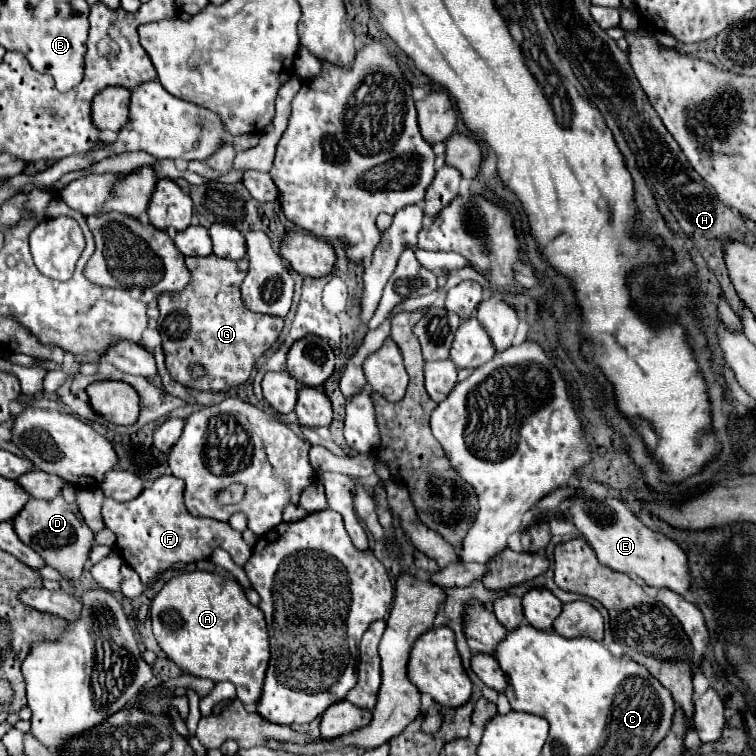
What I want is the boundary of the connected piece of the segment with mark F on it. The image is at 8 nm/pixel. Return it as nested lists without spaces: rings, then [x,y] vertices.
[[[160,476],[130,502],[106,498],[102,504],[102,518],[106,528],[116,534],[116,548],[122,560],[138,572],[144,584],[152,582],[174,562],[188,564],[210,558],[214,548],[224,548],[238,566],[244,566],[252,554],[252,548],[242,540],[242,534],[232,530],[228,522],[190,516],[184,506],[184,482],[174,476]]]

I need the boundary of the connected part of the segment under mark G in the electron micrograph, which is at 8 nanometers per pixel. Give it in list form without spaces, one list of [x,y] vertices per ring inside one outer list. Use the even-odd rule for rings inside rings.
[[[216,254],[210,256],[188,256],[186,266],[190,270],[190,284],[180,290],[180,292],[164,292],[158,296],[158,330],[162,334],[162,348],[166,356],[166,368],[174,380],[188,388],[198,388],[198,390],[228,390],[236,388],[238,384],[246,382],[256,360],[278,340],[284,318],[278,316],[268,316],[268,314],[256,314],[244,308],[240,300],[240,284],[246,276],[248,270],[248,260],[224,260],[218,258]],[[200,364],[204,368],[202,378],[188,376],[190,366]]]

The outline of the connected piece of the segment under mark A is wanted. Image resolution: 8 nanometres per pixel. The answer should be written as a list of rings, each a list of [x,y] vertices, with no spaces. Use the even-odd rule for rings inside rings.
[[[182,572],[170,578],[162,590],[154,596],[150,606],[150,618],[152,618],[152,630],[156,636],[158,646],[164,650],[164,654],[186,674],[208,678],[212,682],[228,680],[236,686],[238,700],[242,704],[258,704],[266,668],[270,660],[270,646],[268,646],[268,628],[264,614],[258,606],[252,606],[242,586],[234,578],[224,578],[212,572]]]

